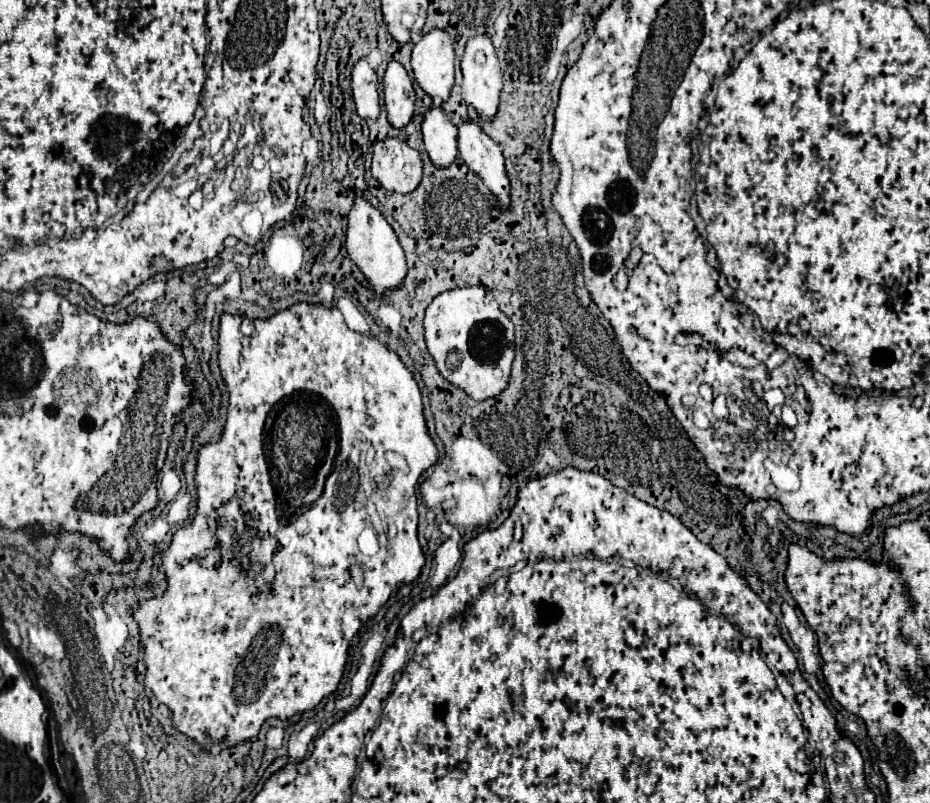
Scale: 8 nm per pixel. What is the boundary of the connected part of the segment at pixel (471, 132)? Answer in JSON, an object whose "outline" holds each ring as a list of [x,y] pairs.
{"outline":[[[472,121],[458,127],[460,159],[476,173],[484,185],[494,193],[502,211],[510,209],[510,179],[504,167],[504,155],[500,147],[488,139],[488,135]]]}

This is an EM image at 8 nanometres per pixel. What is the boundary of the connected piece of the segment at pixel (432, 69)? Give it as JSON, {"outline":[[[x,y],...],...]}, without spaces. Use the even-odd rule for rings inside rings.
{"outline":[[[434,29],[420,37],[414,43],[412,69],[426,95],[446,101],[454,85],[454,47],[450,35]]]}

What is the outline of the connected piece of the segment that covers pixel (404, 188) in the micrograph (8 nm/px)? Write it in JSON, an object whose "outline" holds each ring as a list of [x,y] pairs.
{"outline":[[[384,139],[374,145],[372,175],[388,191],[412,193],[422,179],[420,153],[400,139]]]}

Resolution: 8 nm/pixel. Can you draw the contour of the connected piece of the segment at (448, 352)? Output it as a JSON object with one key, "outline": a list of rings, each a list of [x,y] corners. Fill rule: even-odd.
{"outline":[[[482,287],[440,293],[426,309],[424,341],[442,377],[474,401],[498,397],[508,387],[514,361],[514,325]]]}

